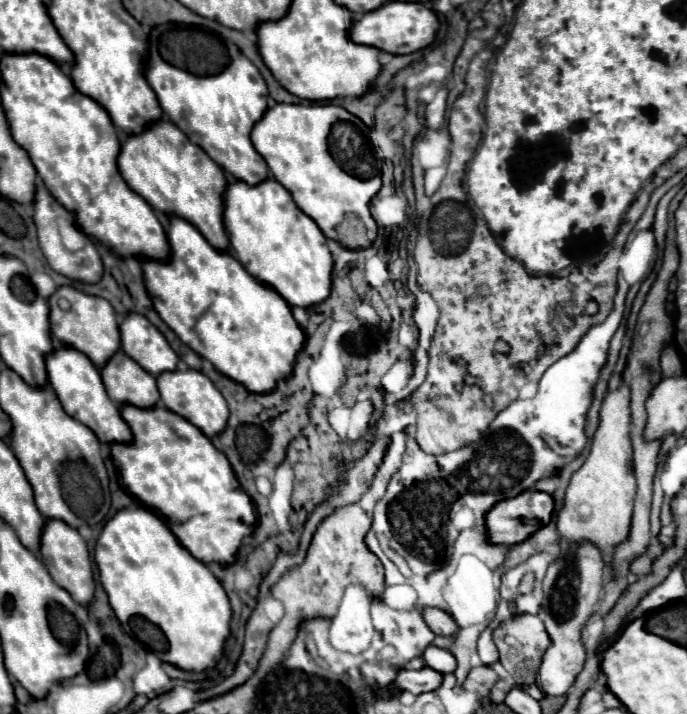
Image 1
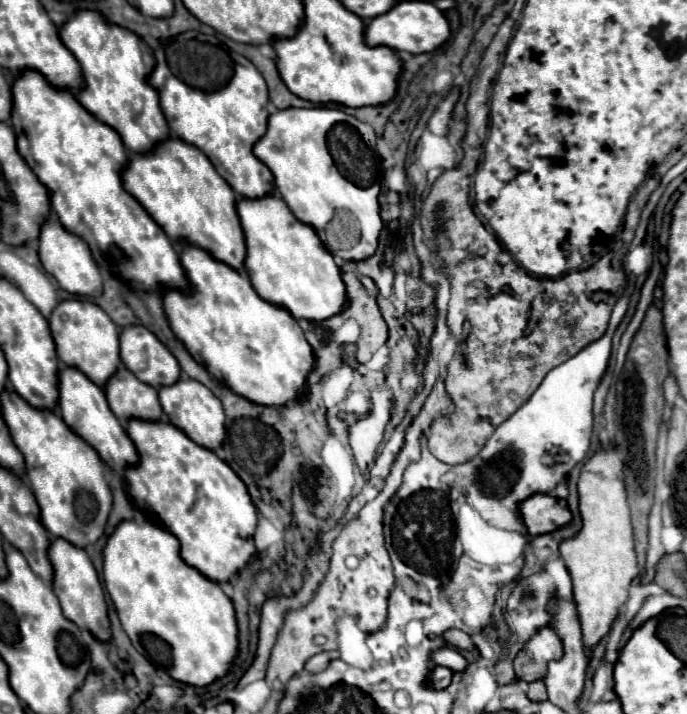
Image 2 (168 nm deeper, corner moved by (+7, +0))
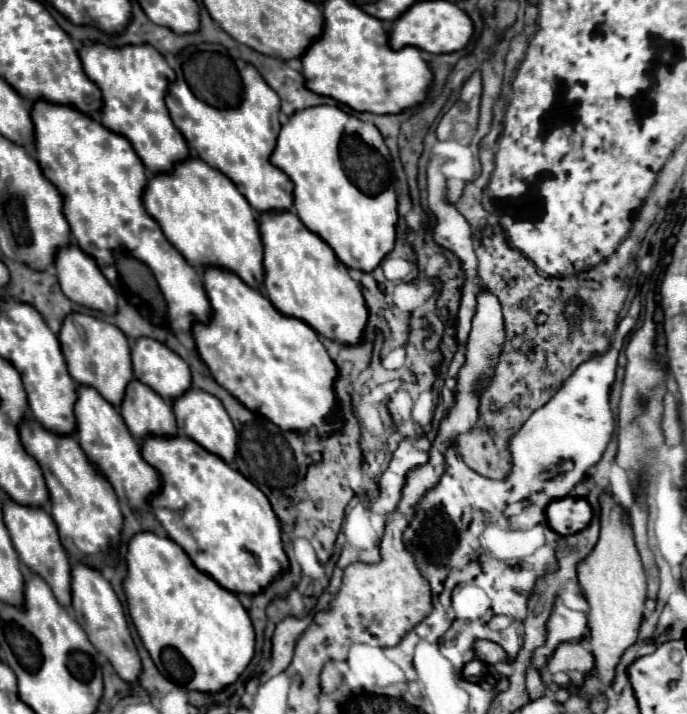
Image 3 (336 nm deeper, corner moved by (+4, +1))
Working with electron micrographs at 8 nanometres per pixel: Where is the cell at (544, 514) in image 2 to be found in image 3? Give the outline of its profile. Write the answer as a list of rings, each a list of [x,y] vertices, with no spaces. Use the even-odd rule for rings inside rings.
[[[564,497],[556,499],[546,507],[546,519],[552,531],[558,535],[574,535],[588,527],[592,519],[592,509],[582,497]]]

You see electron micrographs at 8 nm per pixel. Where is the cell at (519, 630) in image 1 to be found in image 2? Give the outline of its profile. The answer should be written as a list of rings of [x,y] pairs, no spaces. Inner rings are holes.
[[[549,626],[549,628],[539,630],[525,644],[525,648],[517,654],[513,668],[515,668],[515,674],[519,680],[535,682],[535,680],[543,680],[545,672],[547,672],[547,664],[551,660],[559,660],[561,656],[563,656],[561,638]]]

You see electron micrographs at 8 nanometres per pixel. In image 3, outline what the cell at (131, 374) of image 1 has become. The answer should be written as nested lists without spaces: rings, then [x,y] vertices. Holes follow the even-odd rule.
[[[132,379],[120,403],[120,415],[136,439],[146,435],[176,435],[172,407],[148,385]]]

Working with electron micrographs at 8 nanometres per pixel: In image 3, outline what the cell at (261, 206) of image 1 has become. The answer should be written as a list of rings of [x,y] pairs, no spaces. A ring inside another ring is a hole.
[[[292,211],[258,213],[258,227],[264,245],[264,291],[272,305],[304,321],[318,333],[340,343],[358,343],[368,321],[368,309],[360,285],[348,277],[348,269],[334,255],[332,247],[308,231]]]

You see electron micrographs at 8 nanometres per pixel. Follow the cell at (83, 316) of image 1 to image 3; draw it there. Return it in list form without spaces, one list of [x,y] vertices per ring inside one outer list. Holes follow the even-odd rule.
[[[68,313],[64,317],[62,329],[58,333],[62,353],[66,357],[68,373],[72,379],[80,385],[90,385],[108,399],[112,405],[120,405],[120,395],[124,395],[124,387],[128,385],[128,379],[132,379],[132,361],[130,361],[130,345],[126,335],[112,323],[102,321],[94,315],[86,313]],[[80,329],[84,331],[84,337],[80,335]]]

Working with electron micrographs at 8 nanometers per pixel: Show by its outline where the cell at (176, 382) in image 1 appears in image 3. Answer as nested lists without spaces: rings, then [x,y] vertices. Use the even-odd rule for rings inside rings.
[[[188,389],[186,393],[182,393],[172,401],[172,409],[178,421],[178,435],[200,443],[206,451],[218,455],[226,463],[232,463],[236,455],[236,429],[228,413],[224,411],[224,405],[220,403],[220,399],[216,399],[214,395],[202,389]]]

